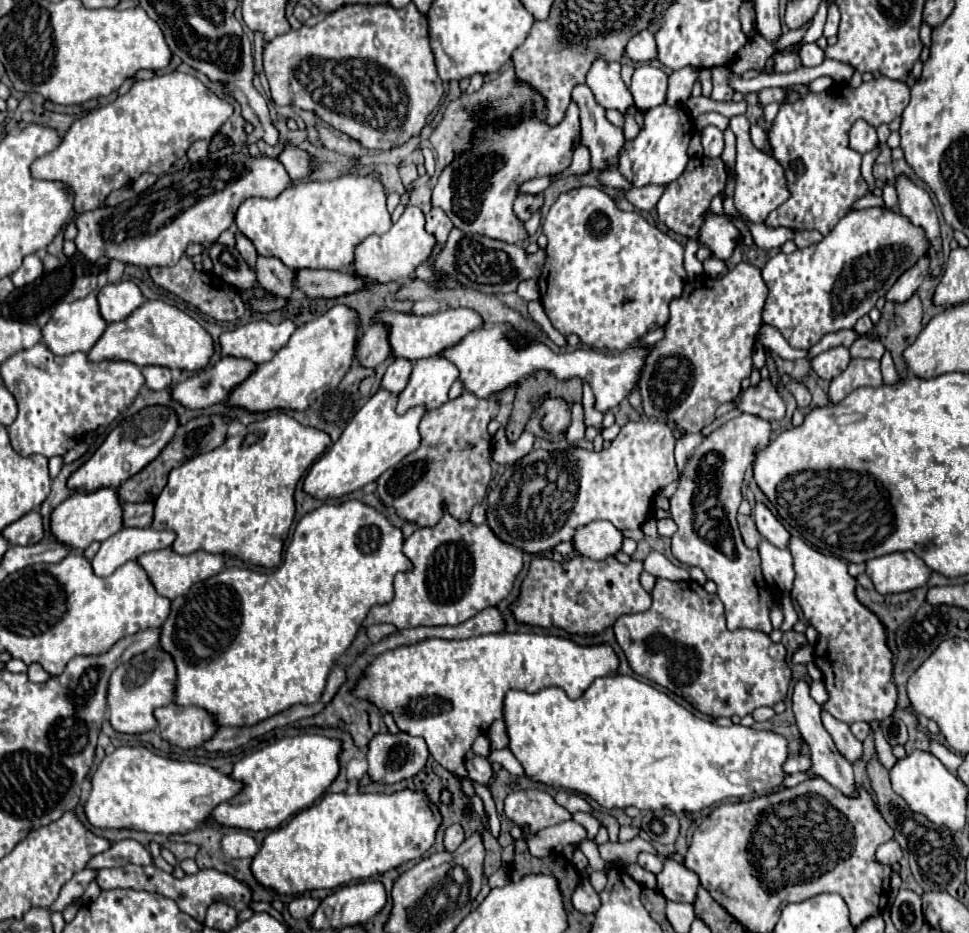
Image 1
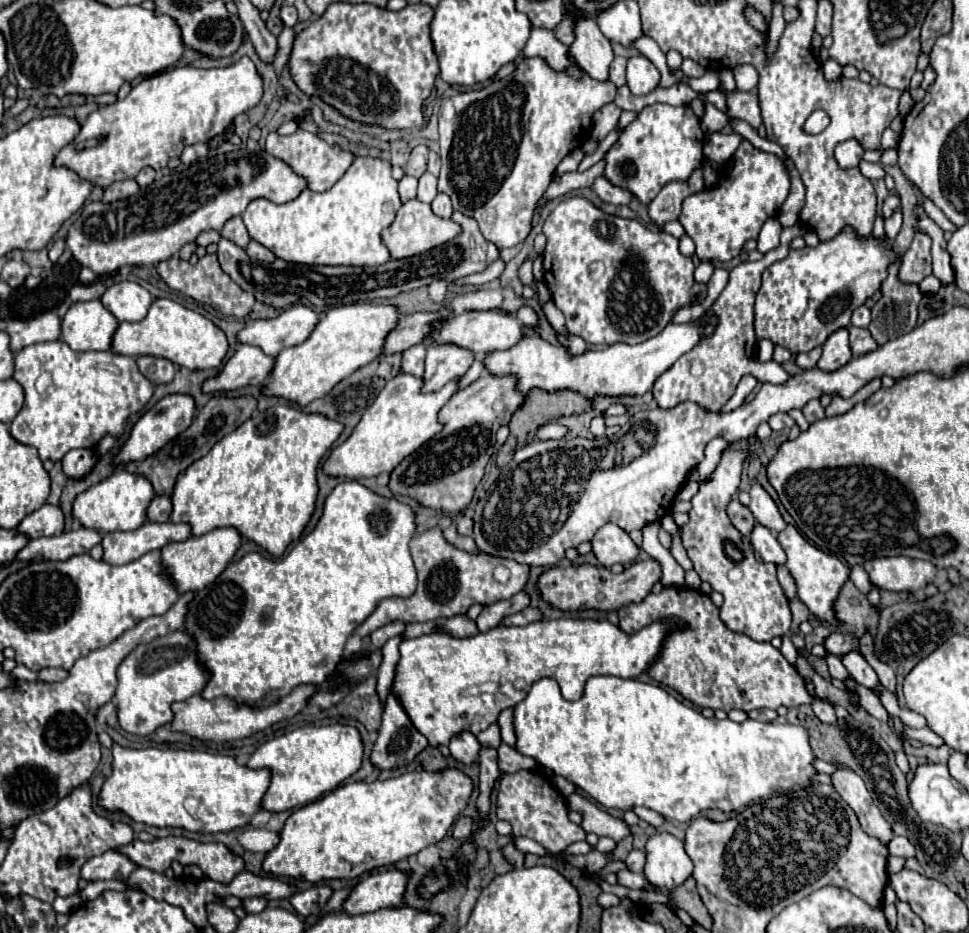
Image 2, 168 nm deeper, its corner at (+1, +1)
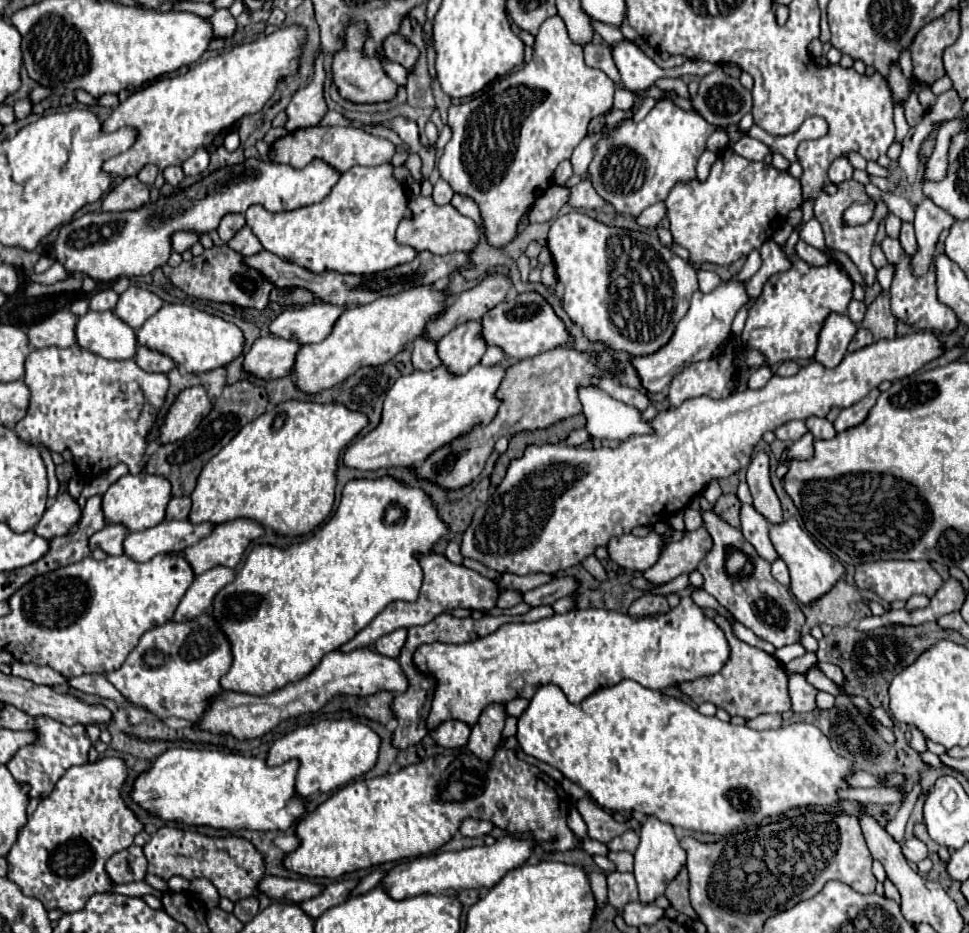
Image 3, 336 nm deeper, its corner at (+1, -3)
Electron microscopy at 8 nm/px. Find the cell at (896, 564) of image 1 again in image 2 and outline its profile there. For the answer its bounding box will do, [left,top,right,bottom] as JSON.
[864,557,936,591]

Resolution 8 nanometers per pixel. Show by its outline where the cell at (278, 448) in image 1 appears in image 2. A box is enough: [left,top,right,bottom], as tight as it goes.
[170,405,344,557]

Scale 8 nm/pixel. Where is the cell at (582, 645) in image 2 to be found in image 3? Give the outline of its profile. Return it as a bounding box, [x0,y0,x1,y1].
[414,597,730,731]

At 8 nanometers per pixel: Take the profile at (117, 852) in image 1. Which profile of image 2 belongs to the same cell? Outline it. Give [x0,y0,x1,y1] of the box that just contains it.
[118,837,244,883]

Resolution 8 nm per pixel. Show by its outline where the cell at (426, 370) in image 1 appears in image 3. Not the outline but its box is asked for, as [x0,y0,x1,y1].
[438,321,486,375]

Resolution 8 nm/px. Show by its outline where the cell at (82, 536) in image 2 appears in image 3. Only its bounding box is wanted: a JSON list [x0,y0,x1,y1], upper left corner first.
[88,525,126,555]

